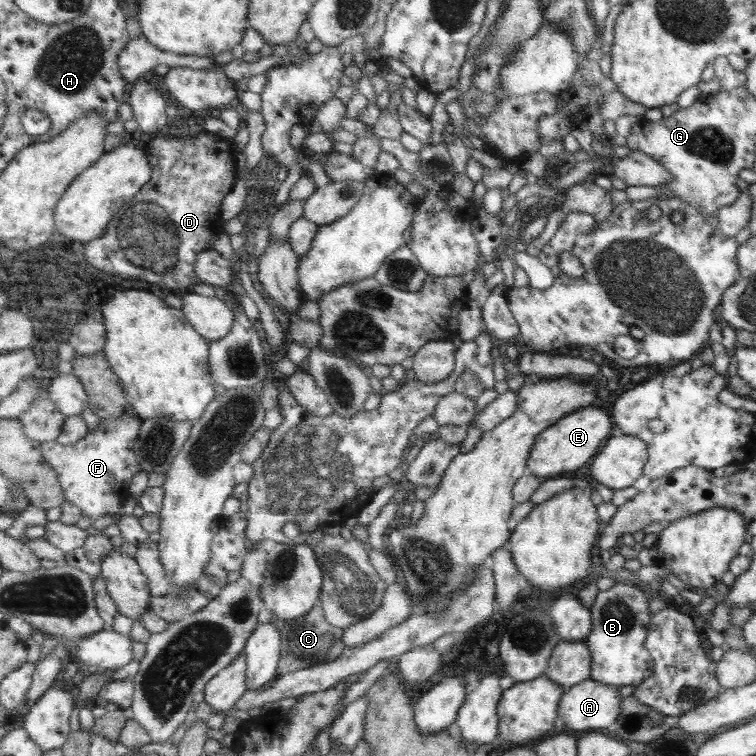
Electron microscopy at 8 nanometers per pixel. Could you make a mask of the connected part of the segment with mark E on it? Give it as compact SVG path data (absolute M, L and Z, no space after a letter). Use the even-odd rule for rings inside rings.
M591 405L577 409L563 417L563 422L555 421L547 430L542 430L543 434L539 433L539 442L535 442L535 450L530 450L531 462L526 462L526 470L541 480L577 470L596 454L602 446L601 440L609 436L609 430L611 420L605 410Z

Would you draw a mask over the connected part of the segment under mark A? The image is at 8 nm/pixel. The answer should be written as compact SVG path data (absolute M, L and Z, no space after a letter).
M587 679L563 689L558 713L571 730L607 728L620 711L618 687Z

